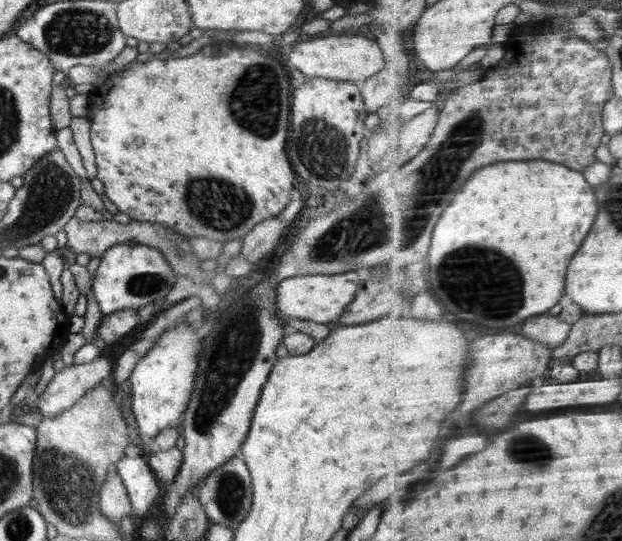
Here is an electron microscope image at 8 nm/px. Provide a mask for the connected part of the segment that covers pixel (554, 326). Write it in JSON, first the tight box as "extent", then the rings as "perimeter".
{"extent":[522,315,573,349],"perimeter":[[[539,315],[525,321],[522,334],[528,338],[549,344],[551,349],[563,345],[570,339],[573,325],[558,316]]]}

